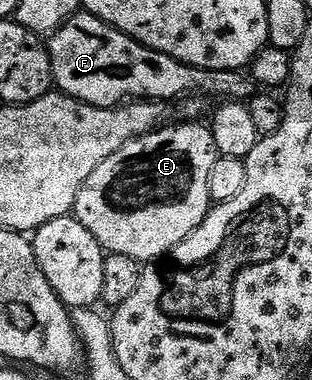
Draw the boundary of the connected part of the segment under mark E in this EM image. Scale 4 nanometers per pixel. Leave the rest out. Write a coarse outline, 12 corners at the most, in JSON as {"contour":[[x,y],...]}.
{"contour":[[208,124],[103,159],[73,213],[106,254],[156,262],[209,213]]}

